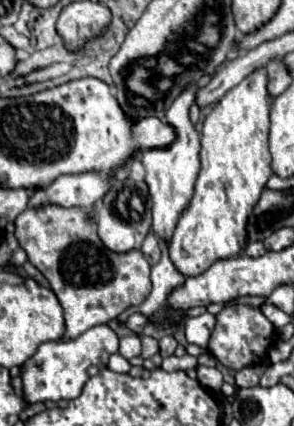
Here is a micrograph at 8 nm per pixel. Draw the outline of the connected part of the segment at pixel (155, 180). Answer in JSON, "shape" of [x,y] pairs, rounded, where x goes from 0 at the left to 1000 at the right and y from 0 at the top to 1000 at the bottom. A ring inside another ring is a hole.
{"shape":[[[653,195],[639,200],[585,242],[585,251],[565,261],[565,289],[599,308],[599,326],[558,345],[558,350],[497,350],[483,364],[483,383],[497,392],[497,430],[510,439],[510,462],[517,462],[517,509],[524,509],[524,542],[544,561],[578,566],[578,547],[592,542],[592,528],[619,500],[619,491],[639,481],[653,453],[660,453],[660,425],[667,411],[680,401],[680,326],[673,312],[660,303],[660,293],[646,289],[639,261],[646,246],[660,242],[673,200]]]}

